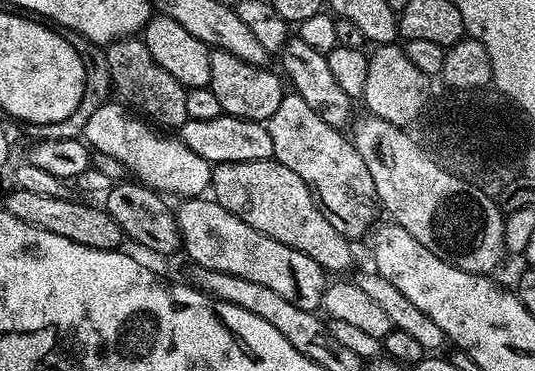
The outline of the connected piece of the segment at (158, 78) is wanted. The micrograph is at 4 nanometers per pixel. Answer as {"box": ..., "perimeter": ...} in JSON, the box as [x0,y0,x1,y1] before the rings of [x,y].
{"box":[105,39,189,131],"perimeter":[[[142,39],[112,41],[106,46],[105,52],[109,63],[111,87],[117,97],[119,93],[120,102],[126,103],[156,126],[168,125],[171,128],[168,130],[171,131],[178,130],[179,126],[189,120],[185,111],[187,90],[181,83],[177,83],[177,79],[173,79],[173,75],[169,75],[169,71],[165,71],[165,67],[161,67],[161,63],[157,63],[157,59],[153,59],[153,55],[149,55],[149,47],[145,47]]]}

